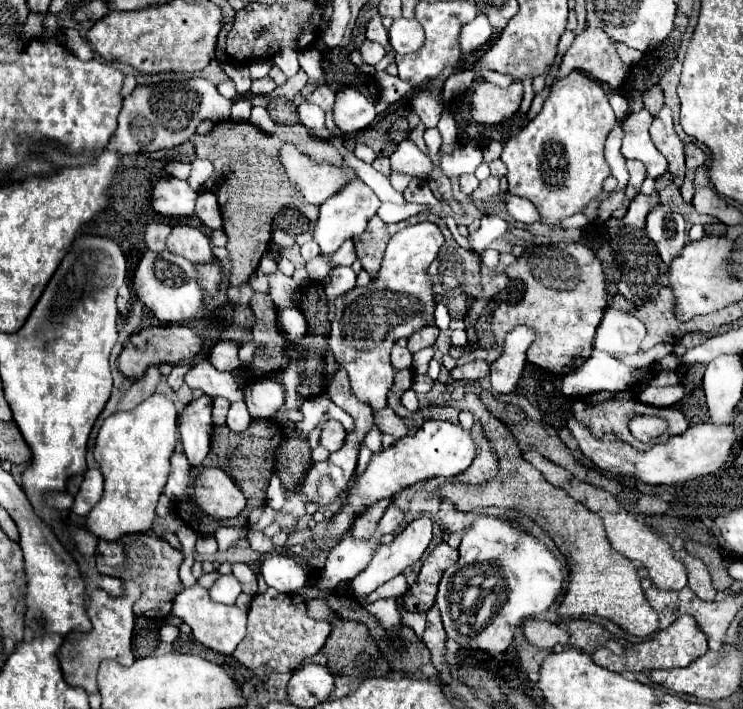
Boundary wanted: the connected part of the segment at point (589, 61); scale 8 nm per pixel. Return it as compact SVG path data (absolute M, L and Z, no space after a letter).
M591 26L573 40L571 48L563 56L553 84L559 82L559 78L565 78L571 70L583 70L609 86L619 86L627 74L627 66L617 56L609 36L603 30Z

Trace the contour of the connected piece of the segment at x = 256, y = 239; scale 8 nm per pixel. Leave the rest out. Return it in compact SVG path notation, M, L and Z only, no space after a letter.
M225 120L215 124L215 128L205 136L191 136L199 158L209 158L215 164L215 170L223 170L223 182L217 188L217 200L223 214L223 230L227 234L227 250L231 252L235 278L229 284L229 300L239 300L239 286L249 280L249 276L257 270L261 256L265 254L273 231L274 216L285 206L299 208L309 222L317 222L319 206L307 204L301 192L291 186L287 180L287 172L283 172L283 164L279 160L279 148L283 144L297 146L305 156L309 156L315 164L343 164L343 156L339 150L327 142L307 134L303 124L297 126L279 126L275 134L265 134L249 122L233 122Z

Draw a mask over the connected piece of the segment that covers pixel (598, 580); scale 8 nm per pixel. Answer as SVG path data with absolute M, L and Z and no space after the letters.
M465 394L461 402L447 404L459 410L469 410L471 414L475 414L475 418L479 418L479 422L483 424L483 432L495 448L499 472L491 482L475 486L447 482L445 486L441 486L439 494L445 500L451 500L459 510L467 512L477 510L481 506L505 506L509 510L523 510L527 516L531 516L547 530L547 534L553 538L557 548L565 554L567 564L571 566L571 582L565 592L563 604L559 606L561 618L579 618L583 614L595 614L617 622L629 634L635 634L639 638L653 634L659 628L659 616L651 606L647 606L637 566L631 564L631 560L627 560L625 556L621 556L621 552L615 552L615 548L611 548L599 514L591 512L585 504L571 500L571 496L567 496L563 488L555 488L549 480L543 480L543 474L539 474L531 462L523 460L519 444L507 428L507 424L495 418L477 394Z

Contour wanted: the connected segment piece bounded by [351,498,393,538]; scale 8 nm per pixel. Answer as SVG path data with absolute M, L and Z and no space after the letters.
M383 498L383 500L377 500L375 504L371 504L369 508L365 508L365 512L361 512L361 514L355 518L355 524L353 524L351 534L353 534L355 538L365 538L365 536L369 536L369 534L375 530L377 522L381 520L383 512L389 508L391 502L393 502L393 498Z

